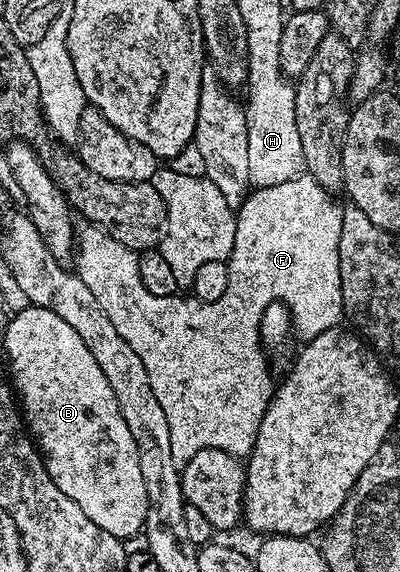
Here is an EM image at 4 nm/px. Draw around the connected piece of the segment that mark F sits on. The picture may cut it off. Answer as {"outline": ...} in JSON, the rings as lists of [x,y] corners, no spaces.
{"outline":[[[305,174],[277,186],[251,191],[236,212],[236,242],[226,261],[228,286],[216,302],[196,300],[186,294],[152,294],[148,286],[140,282],[139,253],[116,242],[116,238],[96,224],[86,222],[83,228],[81,225],[77,229],[76,274],[84,286],[92,290],[120,338],[140,354],[140,362],[144,362],[144,370],[148,370],[148,382],[152,382],[152,394],[156,394],[156,402],[160,402],[164,418],[168,418],[168,430],[172,430],[172,458],[176,458],[179,466],[186,464],[196,450],[205,448],[224,450],[239,458],[249,457],[276,387],[275,381],[270,381],[270,368],[266,365],[268,356],[260,330],[262,315],[270,304],[286,305],[293,331],[297,335],[299,332],[303,341],[343,323],[339,258],[343,207],[335,200]]]}

